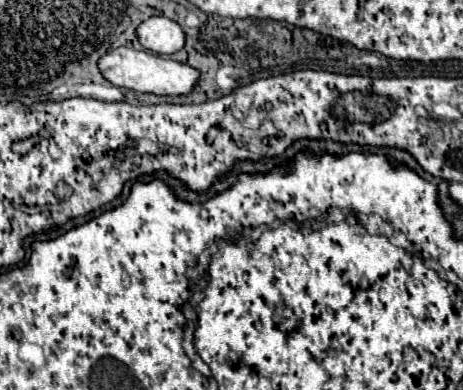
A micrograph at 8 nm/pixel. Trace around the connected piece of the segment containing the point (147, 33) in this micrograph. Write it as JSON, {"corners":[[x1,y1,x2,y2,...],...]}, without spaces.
{"corners":[[152,16,136,28,138,40,146,50,156,54,174,54,184,48,182,26,166,16]]}

